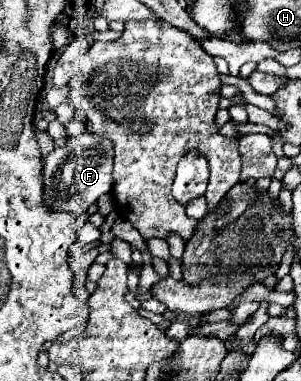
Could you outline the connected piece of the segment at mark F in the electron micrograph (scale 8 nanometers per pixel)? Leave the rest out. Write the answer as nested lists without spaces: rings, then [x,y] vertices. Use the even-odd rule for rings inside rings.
[[[88,132],[70,138],[66,148],[54,148],[44,158],[42,166],[44,206],[52,212],[54,210],[66,210],[72,214],[86,212],[90,204],[94,204],[102,194],[108,194],[112,190],[112,158],[114,150],[110,142],[104,142],[102,138],[92,136]]]

